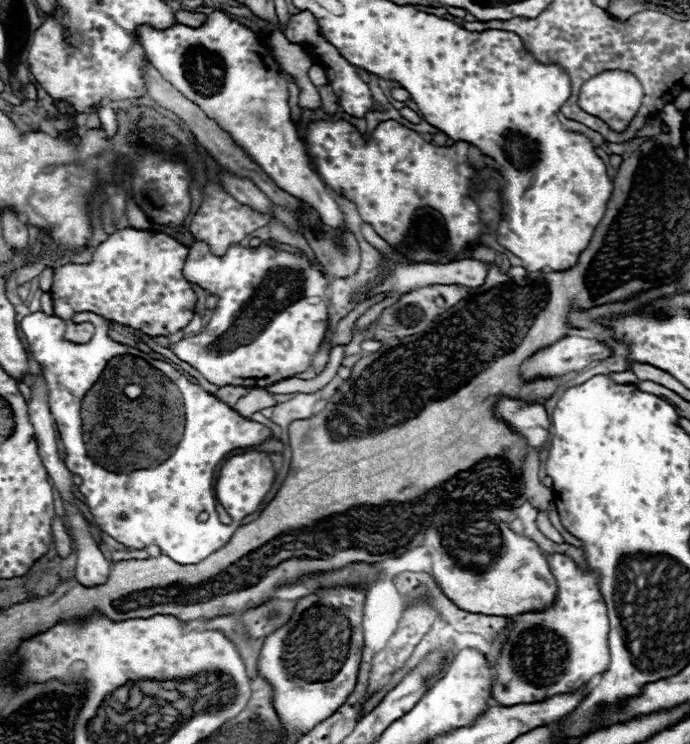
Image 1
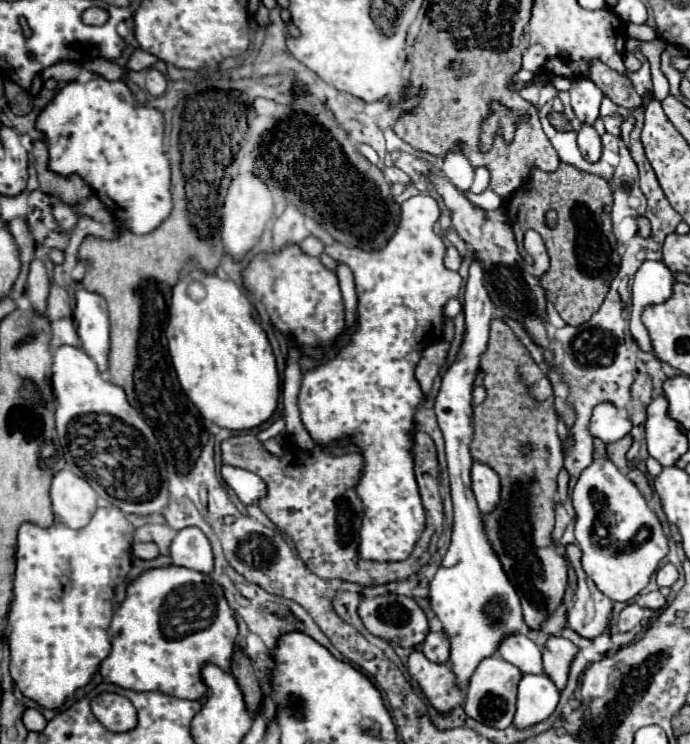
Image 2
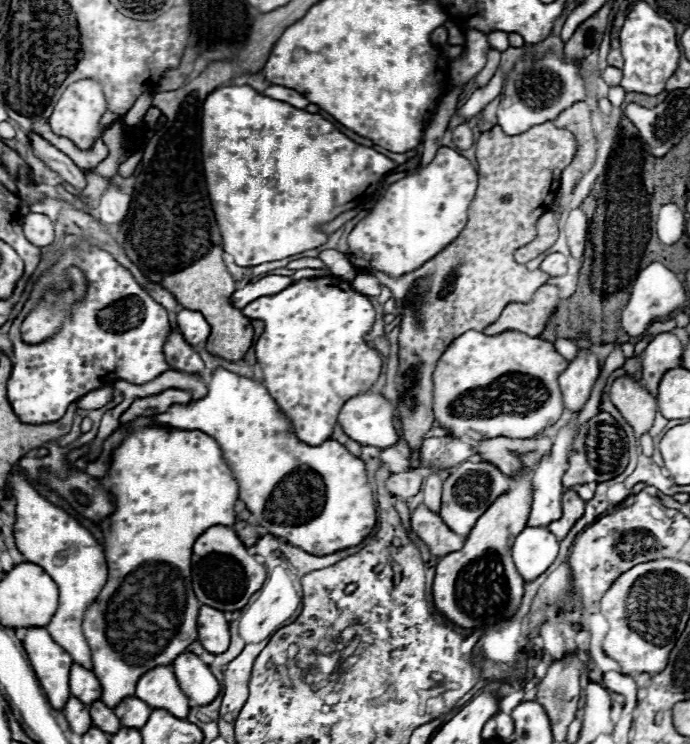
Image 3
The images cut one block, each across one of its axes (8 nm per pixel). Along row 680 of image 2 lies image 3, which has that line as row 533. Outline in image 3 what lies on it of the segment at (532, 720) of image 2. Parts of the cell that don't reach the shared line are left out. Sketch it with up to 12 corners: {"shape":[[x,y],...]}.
{"shape":[[526,526],[512,546],[526,582],[554,562],[558,540],[548,526]]}

